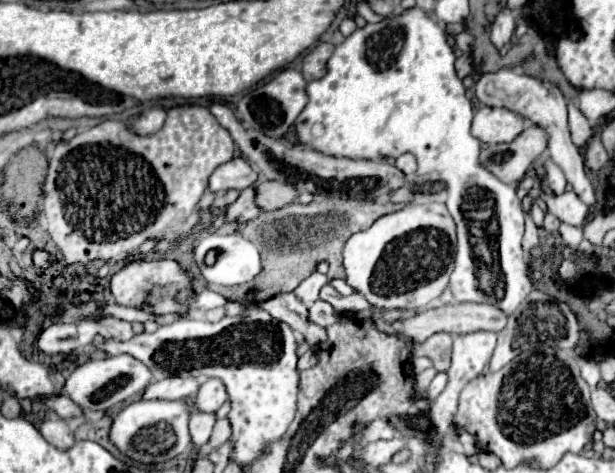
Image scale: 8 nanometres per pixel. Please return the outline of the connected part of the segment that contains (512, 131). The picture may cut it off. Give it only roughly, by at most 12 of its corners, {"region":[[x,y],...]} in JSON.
{"region":[[478,108],[472,134],[484,144],[512,142],[522,134],[520,114]]}

